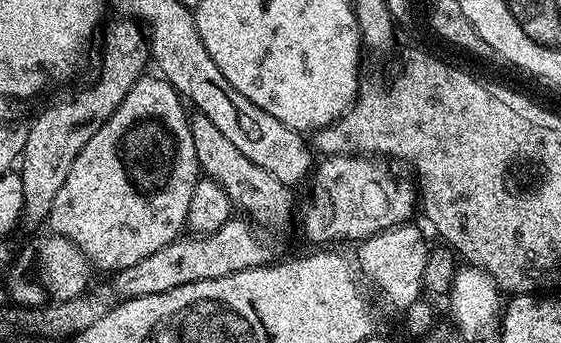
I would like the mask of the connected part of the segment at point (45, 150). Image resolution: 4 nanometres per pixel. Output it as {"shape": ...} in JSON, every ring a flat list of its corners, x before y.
{"shape":[[129,16,114,19,104,33,96,81,84,86,81,91,60,94,27,130,18,169,24,190,22,211,26,225,43,224,49,218,56,194,72,169,72,162,76,161,80,150,95,136,97,129,102,128,104,121,119,107,132,85,145,74,147,63,149,65,151,62,150,44,142,25]]}

